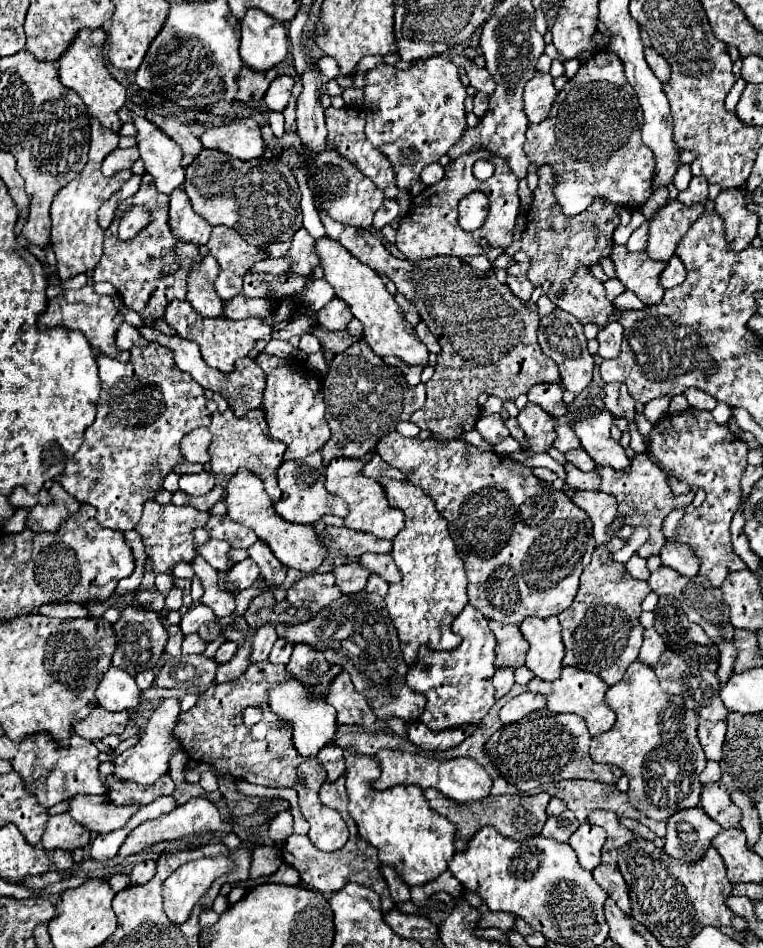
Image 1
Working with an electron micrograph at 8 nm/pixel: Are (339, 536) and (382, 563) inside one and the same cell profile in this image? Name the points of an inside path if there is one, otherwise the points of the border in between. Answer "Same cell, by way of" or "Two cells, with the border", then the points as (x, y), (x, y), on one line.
Two cells, with the border (359, 559), (363, 554), (365, 554), (365, 552), (372, 552), (375, 554), (391, 553)

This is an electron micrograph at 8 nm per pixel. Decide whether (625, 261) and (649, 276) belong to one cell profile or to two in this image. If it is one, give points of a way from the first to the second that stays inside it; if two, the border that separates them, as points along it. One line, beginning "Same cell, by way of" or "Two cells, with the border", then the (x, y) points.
Same cell, by way of (636, 273)

